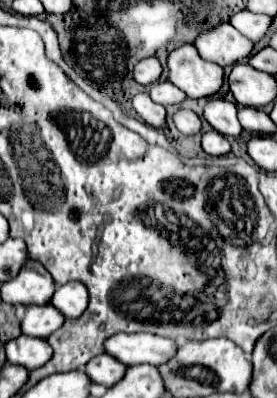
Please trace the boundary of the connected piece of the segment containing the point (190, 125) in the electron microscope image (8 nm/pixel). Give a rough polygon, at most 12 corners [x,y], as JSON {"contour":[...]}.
{"contour":[[178,110],[172,120],[182,134],[198,134],[202,120],[192,110]]}

